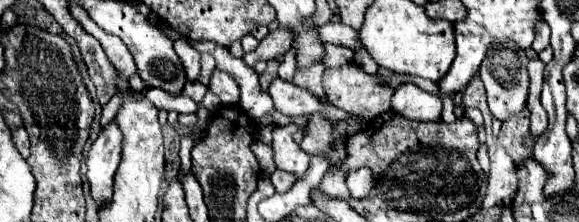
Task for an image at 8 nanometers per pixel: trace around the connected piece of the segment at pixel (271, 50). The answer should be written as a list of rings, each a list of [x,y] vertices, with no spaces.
[[[274,29],[274,31],[270,31],[268,37],[258,45],[256,51],[244,55],[244,61],[246,61],[250,67],[254,67],[256,61],[260,61],[260,59],[270,61],[270,59],[274,59],[276,55],[284,55],[290,47],[292,47],[292,33],[288,33],[288,29]]]

